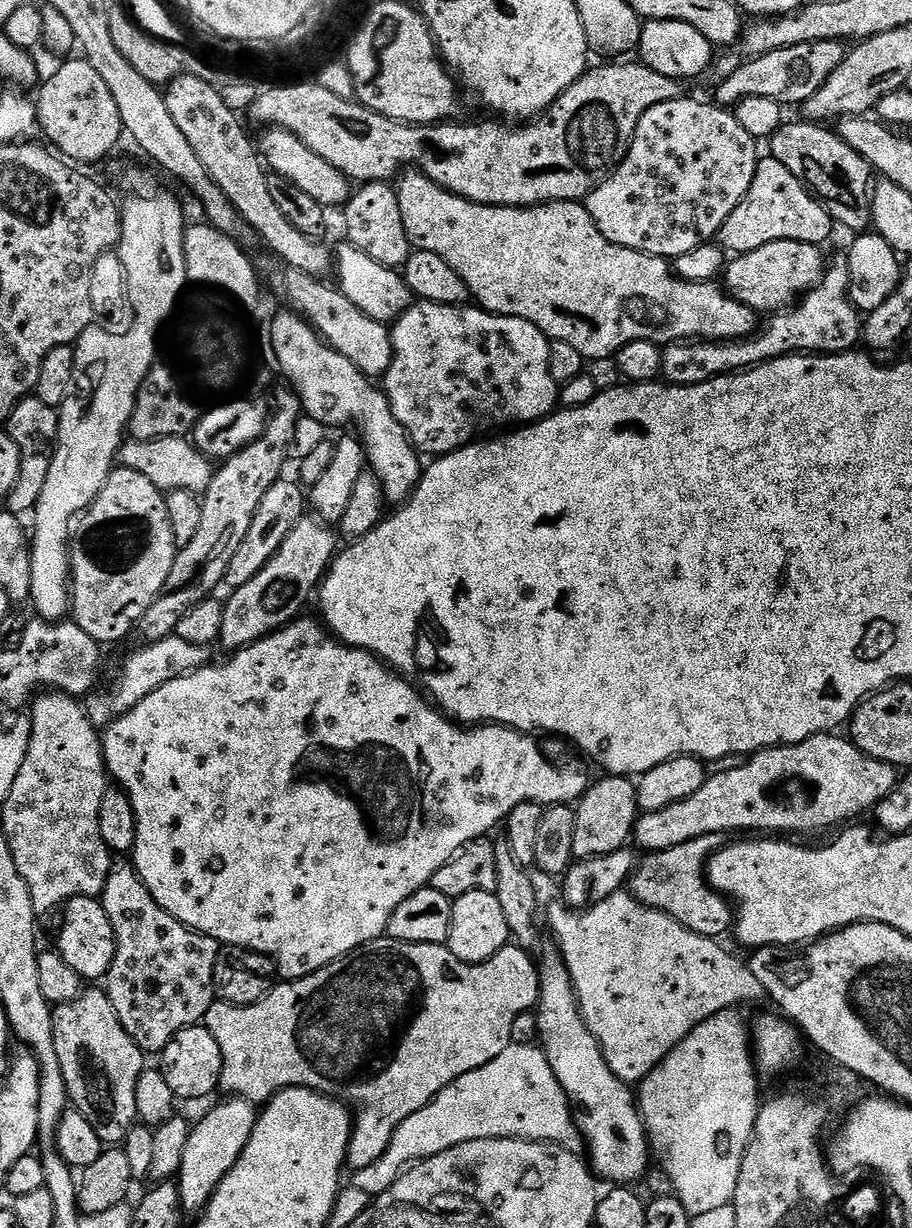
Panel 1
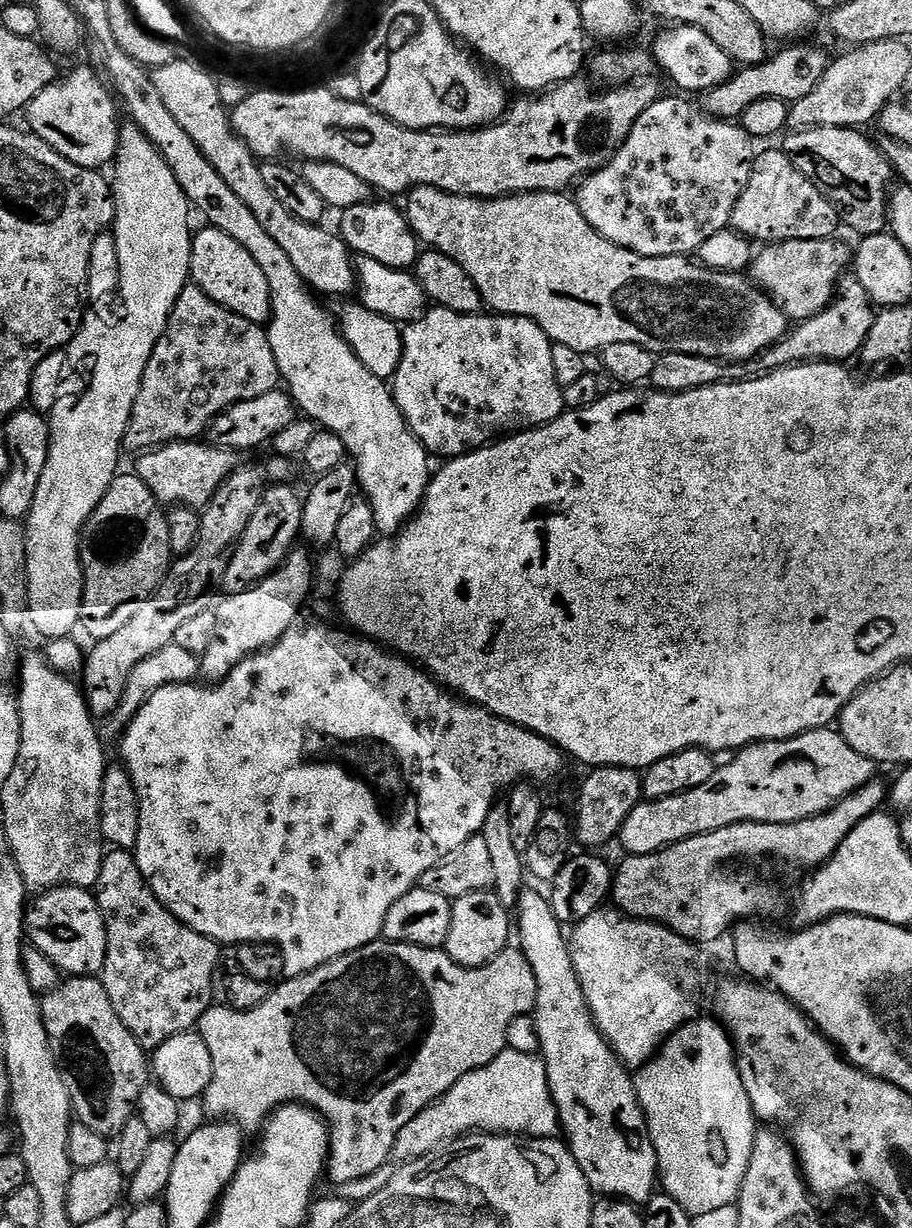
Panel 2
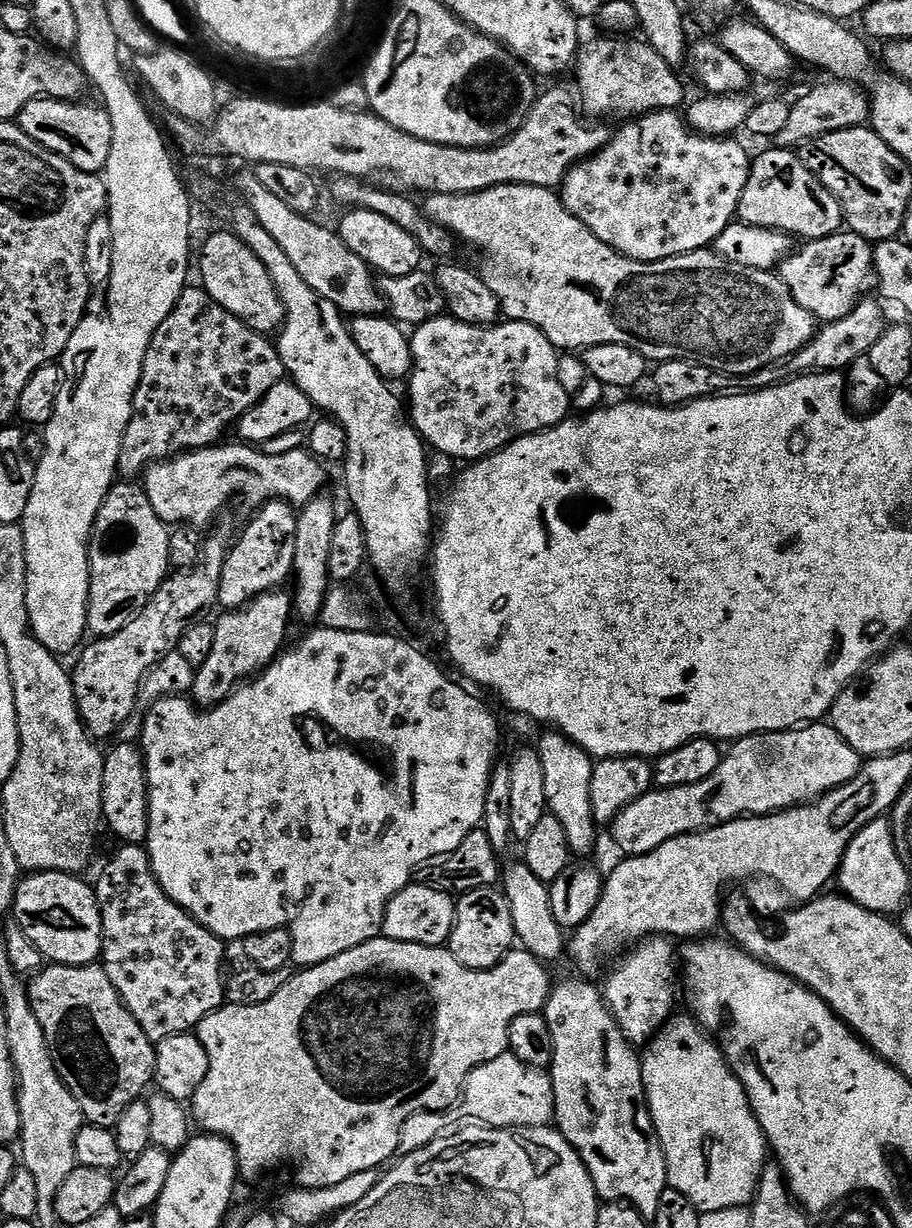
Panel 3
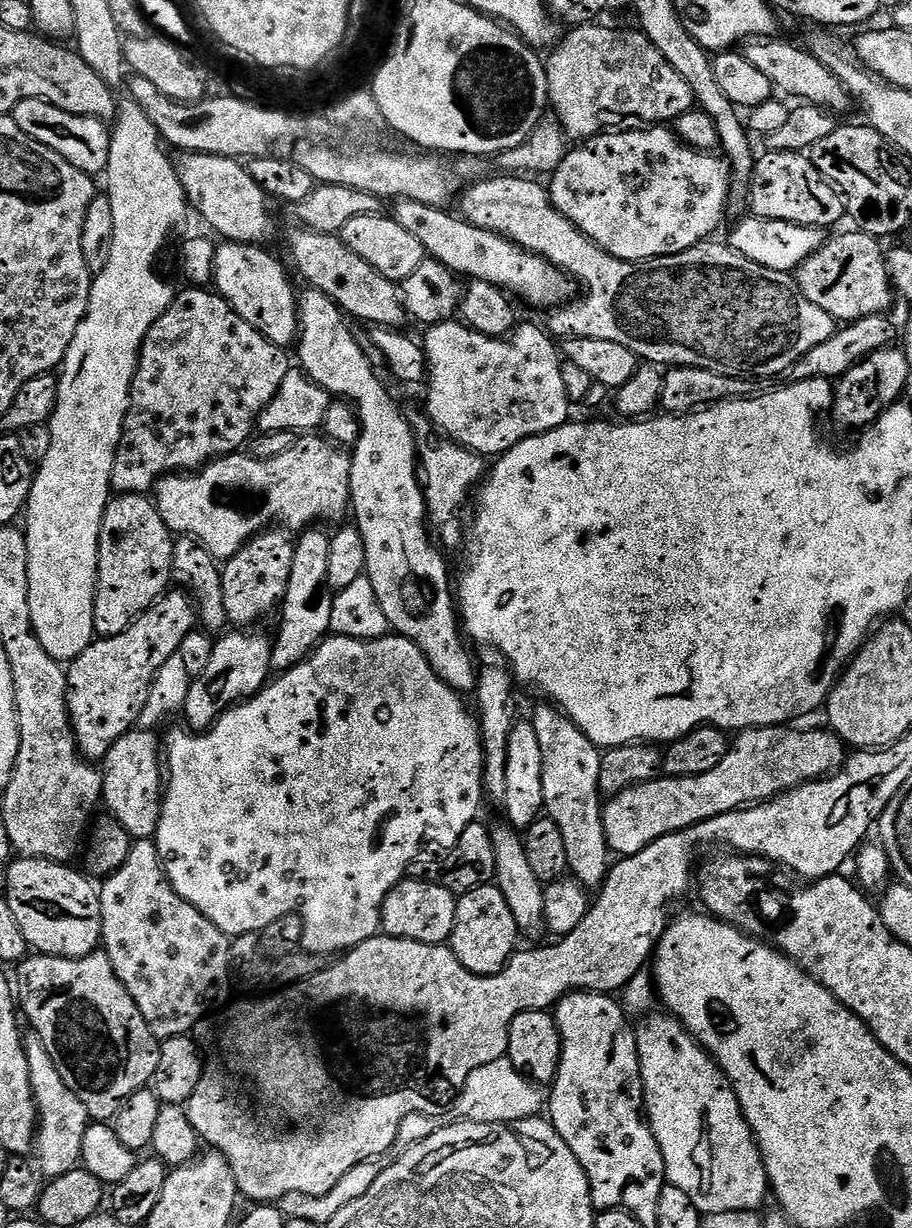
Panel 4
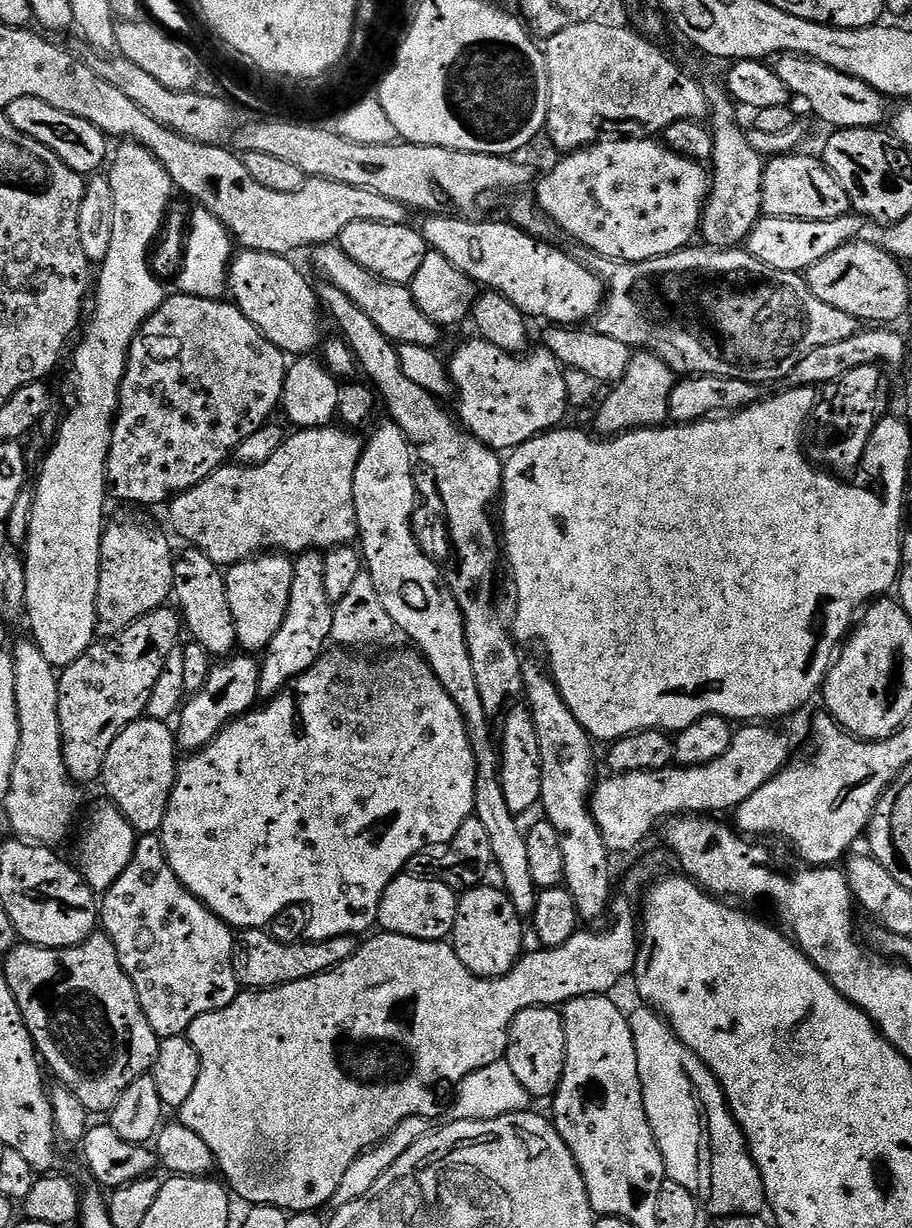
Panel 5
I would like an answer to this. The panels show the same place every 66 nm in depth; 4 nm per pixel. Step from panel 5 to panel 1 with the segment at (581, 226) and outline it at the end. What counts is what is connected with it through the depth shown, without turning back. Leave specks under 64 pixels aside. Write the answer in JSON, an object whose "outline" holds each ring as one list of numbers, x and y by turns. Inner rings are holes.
{"outline":[[677,98,670,102,662,102,658,106,650,106,650,110,646,110,646,114,642,114,642,118,638,122,638,130,632,139,628,157,587,196,586,207,590,218,594,218,598,230,602,230,602,234,607,240,623,248,665,258,690,254,690,250,694,250,698,246,709,243,713,238,719,237,720,227,724,225,726,218,730,218,734,206,738,206,738,202,742,202,742,198,746,198,746,194,750,190,750,182,754,182,756,163,762,159,761,153,756,153,756,148,758,148,758,141,742,127,742,122,738,122,735,111,721,108,715,102,703,104,700,100]]}

